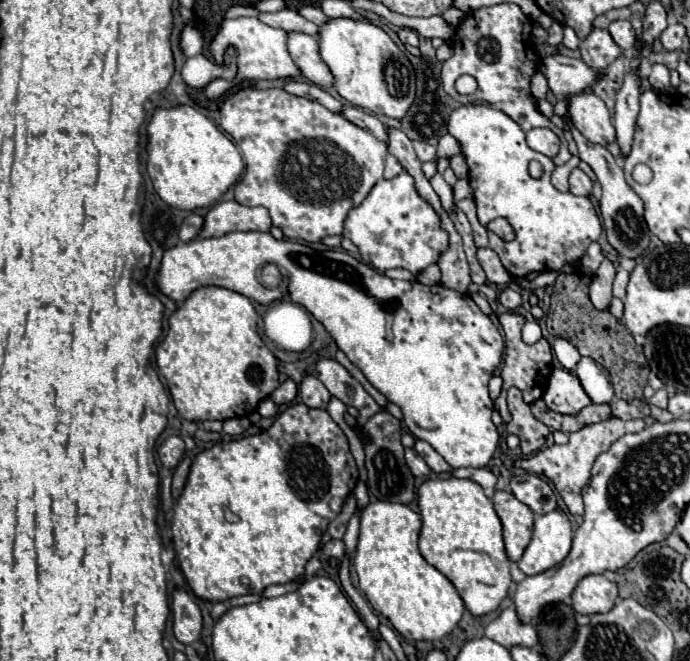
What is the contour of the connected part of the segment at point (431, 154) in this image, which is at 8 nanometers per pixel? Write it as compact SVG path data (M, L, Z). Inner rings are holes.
M414 142L414 150L416 150L416 156L420 162L434 162L436 160L436 148L426 144L426 142Z

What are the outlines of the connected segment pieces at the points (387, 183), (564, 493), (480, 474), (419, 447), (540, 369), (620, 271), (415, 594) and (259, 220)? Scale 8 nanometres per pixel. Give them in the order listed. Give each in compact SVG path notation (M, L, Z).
M408 172L398 174L392 180L380 180L370 194L364 198L360 206L354 206L346 220L344 220L344 238L350 238L360 252L360 258L364 264L378 272L386 272L390 268L406 268L412 274L424 272L430 264L436 264L438 258L448 250L448 232L440 224L440 216L436 210L418 194L414 186L414 178Z
M612 416L612 418L604 420L604 422L598 422L598 424L592 424L592 426L584 426L584 430L572 432L570 434L570 442L566 446L554 444L550 448L544 448L544 450L536 452L530 458L518 460L516 466L524 468L530 474L538 474L538 476L544 476L544 478L552 480L554 488L558 490L560 498L568 506L570 514L572 516L582 516L584 514L584 504L582 504L580 490L590 480L590 472L592 472L592 466L594 466L594 460L598 458L598 454L606 452L612 446L612 442L616 442L624 434L640 432L640 430L644 430L644 426L646 426L644 420L618 420L618 418Z
M458 468L458 470L452 470L452 476L474 480L474 482L478 482L478 484L484 488L484 492L486 492L488 496L494 494L496 476L494 476L488 468Z
M416 440L416 444L414 444L414 450L426 460L426 464L430 466L430 470L434 470L436 474L446 474L446 472L450 472L450 466L446 464L446 460L428 444L428 442L424 442L424 440Z
M504 312L500 316L500 324L504 328L504 340L506 340L506 358L504 358L504 368L500 372L500 376L504 378L504 386L502 386L502 392L496 398L494 406L500 410L502 420L510 422L510 412L508 412L508 406L506 406L506 392L508 392L508 388L516 386L522 392L526 404L532 404L538 398L542 398L542 394L546 390L546 384L548 384L548 378L552 374L552 352L550 352L550 344L548 344L546 338L540 338L532 346L522 340L522 326L524 326L524 316L522 314L518 314L518 312Z
M616 266L616 278L614 278L614 296L624 298L626 294L626 284L628 284L628 272L622 266Z
M382 500L368 504L360 518L360 538L354 556L354 568L359 578L359 589L366 594L372 608L392 622L392 626L400 636L404 636L408 641L434 641L450 634L452 628L460 622L464 602L458 596L452 582L420 556L418 552L420 526L422 526L420 516L412 512L406 504L394 504Z
M230 200L230 202L218 202L210 208L210 212L204 216L204 224L198 232L198 238L224 236L232 230L268 232L270 226L272 222L268 218L268 210L264 210L262 206L250 208Z

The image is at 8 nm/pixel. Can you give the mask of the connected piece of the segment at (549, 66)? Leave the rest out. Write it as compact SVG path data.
M562 54L542 58L538 72L542 72L548 80L548 88L560 96L572 96L586 90L598 78L598 72L590 70L582 60L568 58Z

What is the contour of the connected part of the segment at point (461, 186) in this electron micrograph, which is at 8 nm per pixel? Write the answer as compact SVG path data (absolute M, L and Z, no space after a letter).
M459 179L453 186L453 194L455 203L466 197L473 195L472 189L467 179Z

